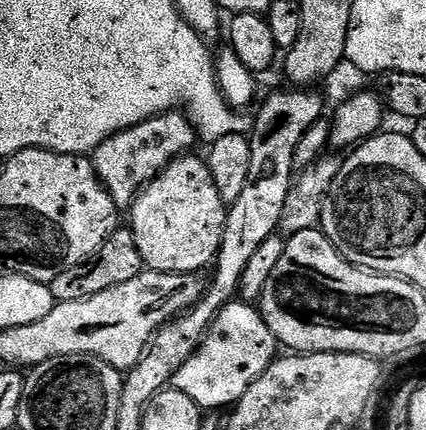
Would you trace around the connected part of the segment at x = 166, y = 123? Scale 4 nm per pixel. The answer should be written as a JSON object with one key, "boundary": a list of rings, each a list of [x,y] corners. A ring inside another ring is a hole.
{"boundary":[[[170,112],[167,114],[157,114],[153,118],[143,120],[143,124],[135,124],[115,136],[103,140],[103,144],[97,146],[91,157],[95,172],[99,176],[102,186],[105,187],[105,191],[111,196],[111,200],[119,208],[128,208],[133,205],[133,201],[137,198],[137,193],[139,193],[156,174],[162,174],[176,158],[188,155],[190,151],[192,151],[189,149],[192,148],[193,142],[196,143],[197,141],[197,131],[194,130],[193,125],[189,123],[188,117],[181,112]]]}

